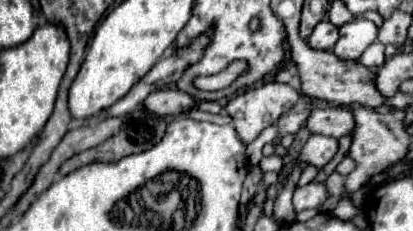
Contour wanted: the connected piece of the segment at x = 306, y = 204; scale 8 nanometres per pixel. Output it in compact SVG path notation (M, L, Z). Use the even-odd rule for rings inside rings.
M310 182L294 192L294 208L296 212L306 208L320 208L326 200L326 184Z

